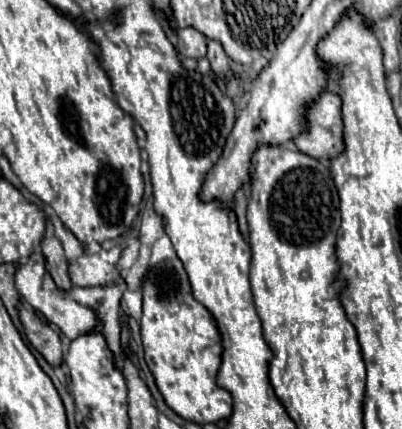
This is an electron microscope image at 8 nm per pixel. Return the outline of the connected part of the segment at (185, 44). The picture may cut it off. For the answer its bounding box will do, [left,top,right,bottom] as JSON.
[177,28,207,58]

